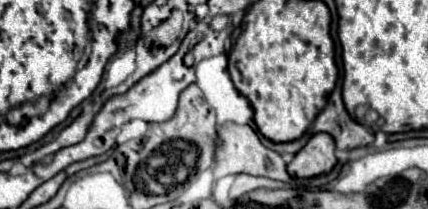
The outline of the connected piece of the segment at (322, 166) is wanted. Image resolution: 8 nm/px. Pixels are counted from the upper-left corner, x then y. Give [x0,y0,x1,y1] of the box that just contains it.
[287,133,337,177]

